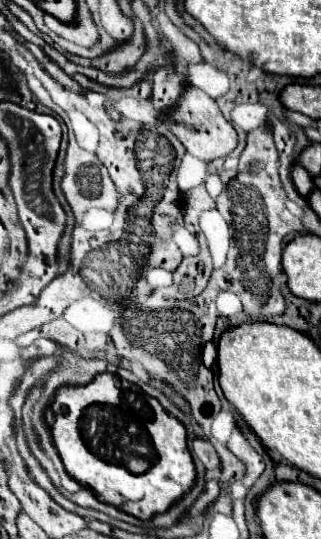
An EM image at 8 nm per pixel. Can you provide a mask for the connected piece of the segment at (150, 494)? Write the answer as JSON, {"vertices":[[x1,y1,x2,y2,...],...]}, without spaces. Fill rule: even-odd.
{"vertices":[[99,373,99,377,87,385,65,385,55,393,51,405,47,405,45,421,65,471,79,481,79,485,93,491,99,501,139,519,151,519,157,513,165,513,195,483,195,465,187,449,181,421,171,417,157,399,145,395,139,385,129,385,129,381,123,381,121,377]]}

